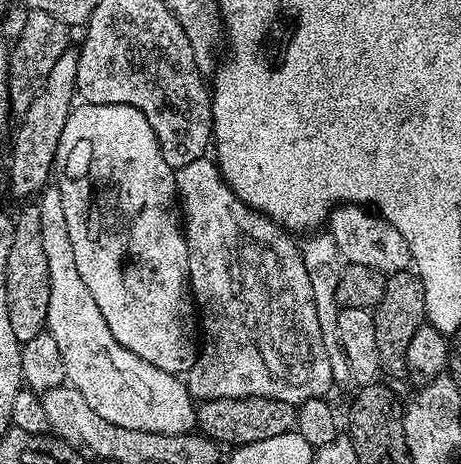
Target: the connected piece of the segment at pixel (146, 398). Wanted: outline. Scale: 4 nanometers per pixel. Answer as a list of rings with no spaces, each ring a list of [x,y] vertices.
[[[57,186],[47,187],[37,206],[50,275],[46,328],[52,338],[56,338],[56,346],[60,346],[69,387],[80,390],[84,402],[114,426],[173,436],[193,433],[198,423],[196,401],[185,383],[175,373],[165,372],[142,358],[136,358],[136,354],[112,338],[112,330],[108,330],[108,322],[104,322],[96,298],[92,298],[88,286],[84,286],[84,278],[80,278],[80,270],[76,270],[76,254],[64,218],[64,198],[60,198]]]

